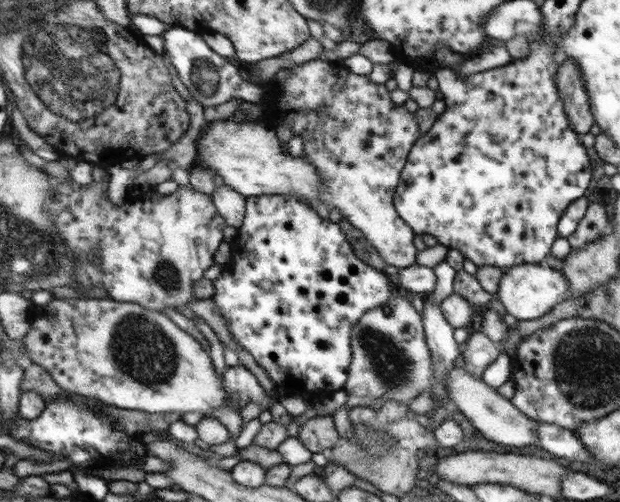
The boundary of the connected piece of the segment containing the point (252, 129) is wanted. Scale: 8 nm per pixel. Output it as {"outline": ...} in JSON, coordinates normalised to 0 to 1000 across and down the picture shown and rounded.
{"outline":[[[347,239],[327,251],[315,281],[318,297],[313,329],[327,333],[344,349],[355,349],[361,365],[392,390],[471,386],[500,398],[505,410],[516,404],[518,343],[503,323],[487,313],[468,313],[455,301],[442,257],[418,243]]]}

